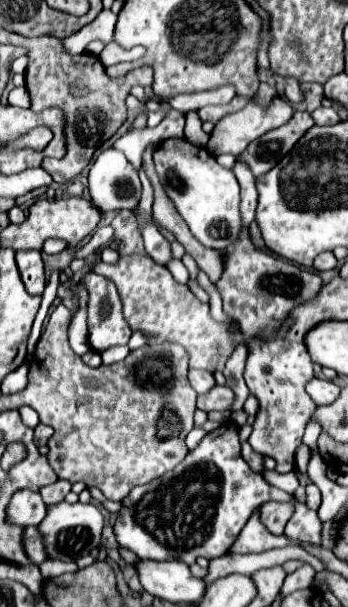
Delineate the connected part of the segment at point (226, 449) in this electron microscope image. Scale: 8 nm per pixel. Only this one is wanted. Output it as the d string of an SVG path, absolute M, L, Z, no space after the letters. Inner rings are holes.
M225 423L207 433L173 471L147 485L135 487L123 501L113 531L117 543L141 559L179 559L191 565L197 557L215 559L225 555L253 511L267 501L291 501L295 505L295 513L285 527L285 537L315 545L321 543L321 521L317 511L297 501L295 495L269 485L263 475L251 471L241 457L237 425Z

